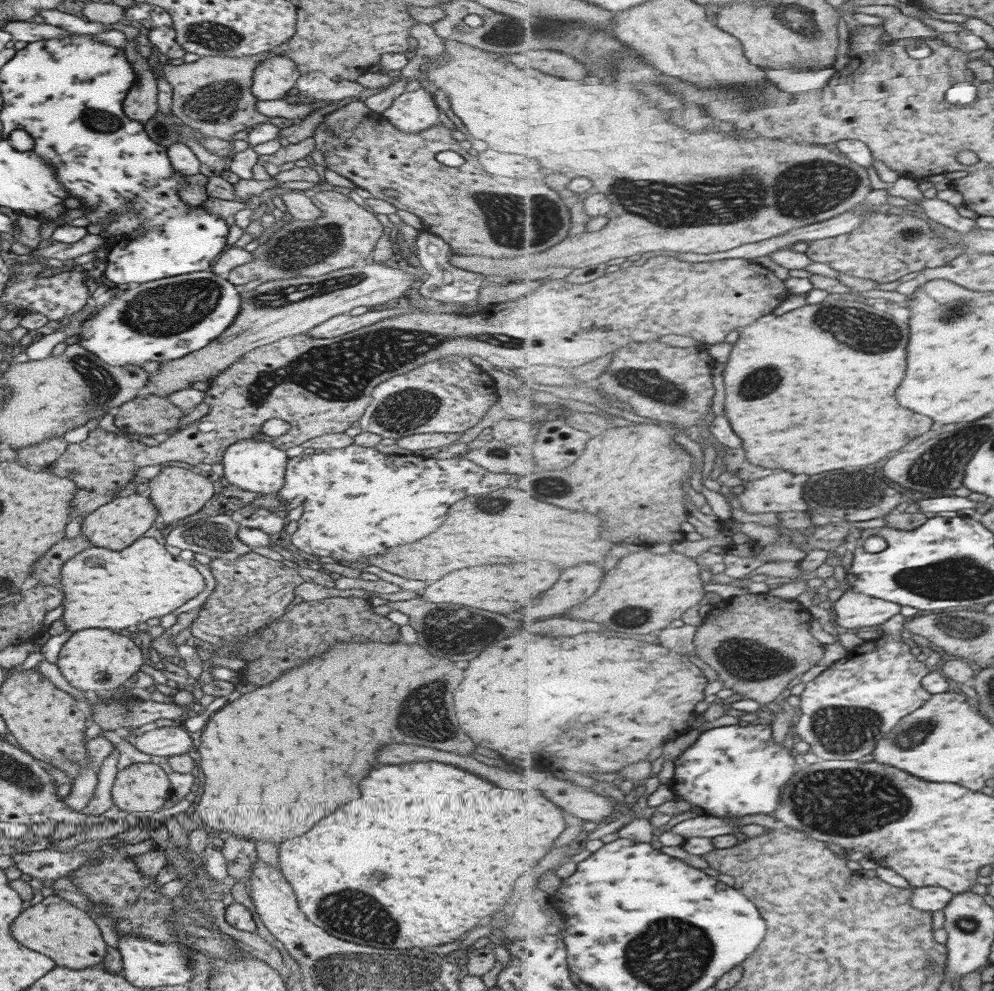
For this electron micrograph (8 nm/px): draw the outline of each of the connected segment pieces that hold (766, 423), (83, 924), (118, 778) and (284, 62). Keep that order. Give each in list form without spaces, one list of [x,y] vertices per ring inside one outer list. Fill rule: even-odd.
[[[829,294],[820,304],[797,308],[797,310],[781,316],[767,314],[757,318],[749,325],[743,326],[742,331],[738,333],[738,338],[732,344],[733,350],[729,354],[729,360],[725,363],[722,378],[725,416],[729,420],[733,431],[743,438],[747,458],[751,458],[751,462],[755,462],[757,466],[783,468],[783,470],[789,470],[793,474],[809,474],[809,476],[815,476],[815,474],[821,474],[821,472],[827,472],[827,470],[841,470],[841,468],[847,468],[847,466],[863,466],[867,470],[871,467],[869,464],[877,464],[879,460],[887,458],[891,452],[899,452],[911,440],[915,440],[915,438],[923,436],[925,432],[929,432],[933,428],[933,418],[927,418],[923,414],[915,414],[913,410],[903,408],[897,402],[897,396],[895,396],[895,392],[901,386],[901,382],[905,380],[905,372],[907,372],[909,332],[907,324],[893,317],[892,319],[889,320],[885,313],[879,314],[873,306],[867,306],[862,300],[851,302],[851,300],[842,300],[835,294]],[[853,348],[861,348],[861,350],[869,350],[869,352],[873,352],[873,348],[875,350],[891,348],[891,350],[881,352],[881,354],[867,354],[867,352],[853,350]]]
[[[56,895],[43,897],[42,900],[21,909],[19,916],[11,922],[11,936],[25,948],[35,950],[51,958],[57,966],[71,970],[81,970],[93,964],[101,964],[105,956],[105,943],[101,939],[98,926],[84,911],[77,909]]]
[[[141,762],[133,763],[118,770],[116,773],[110,790],[111,798],[114,805],[117,806],[119,810],[124,810],[127,813],[149,811],[154,812],[157,816],[157,810],[162,808],[161,806],[163,806],[163,803],[168,797],[168,782],[167,775],[157,764]]]
[[[285,55],[267,57],[253,69],[250,94],[258,100],[283,98],[299,75],[295,63]]]

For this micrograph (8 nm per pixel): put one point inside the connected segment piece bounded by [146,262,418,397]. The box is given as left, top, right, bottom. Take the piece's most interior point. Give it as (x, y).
(274, 309)

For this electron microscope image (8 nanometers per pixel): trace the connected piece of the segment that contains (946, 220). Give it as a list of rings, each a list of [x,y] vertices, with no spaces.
[[[938,197],[925,198],[920,206],[930,219],[943,226],[949,226],[949,228],[955,228],[961,232],[971,232],[971,230],[978,228],[975,220],[961,216],[955,206],[940,200]]]

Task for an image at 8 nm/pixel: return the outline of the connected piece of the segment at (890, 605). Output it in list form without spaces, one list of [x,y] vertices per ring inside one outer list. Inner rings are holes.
[[[841,582],[846,590],[833,602],[838,629],[857,631],[885,624],[901,612],[901,605],[851,590],[849,582]]]

